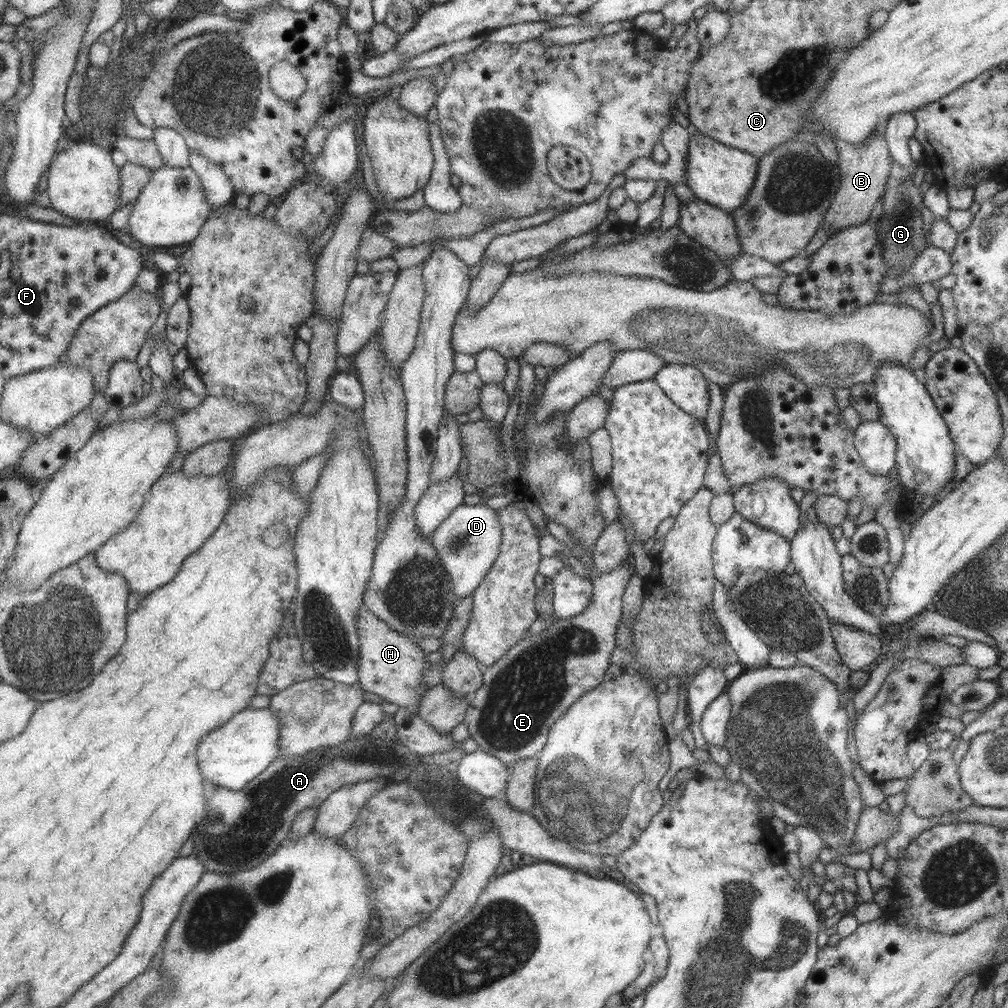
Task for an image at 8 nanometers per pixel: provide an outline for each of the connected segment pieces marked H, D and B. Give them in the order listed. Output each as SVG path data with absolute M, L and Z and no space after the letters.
M363 606L359 611L357 626L361 639L359 676L367 692L373 692L385 701L396 704L399 708L419 711L424 696L428 693L424 685L424 674L431 667L427 652L419 642L395 632L384 620L371 613Z
M462 504L455 508L450 518L431 536L442 563L451 575L458 604L462 598L473 595L489 574L494 560L498 558L502 544L502 524L496 510L485 504Z
M880 131L873 132L859 147L853 147L844 140L833 141L837 149L836 164L840 172L840 185L818 226L818 229L827 227L830 234L839 229L857 226L870 218L869 213L873 210L873 204L880 200L880 195L891 180L889 168L893 163Z

